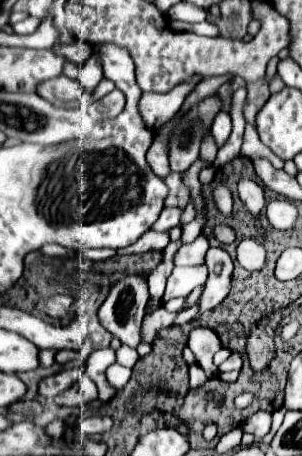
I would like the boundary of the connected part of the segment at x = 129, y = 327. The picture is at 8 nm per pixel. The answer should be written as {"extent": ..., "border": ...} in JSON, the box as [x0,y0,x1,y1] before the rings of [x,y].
{"extent":[99,276,149,348],"border":[[[141,276],[119,280],[107,300],[99,308],[99,322],[105,330],[109,330],[121,344],[137,348],[143,338],[143,318],[145,306],[149,302],[147,282]]]}

